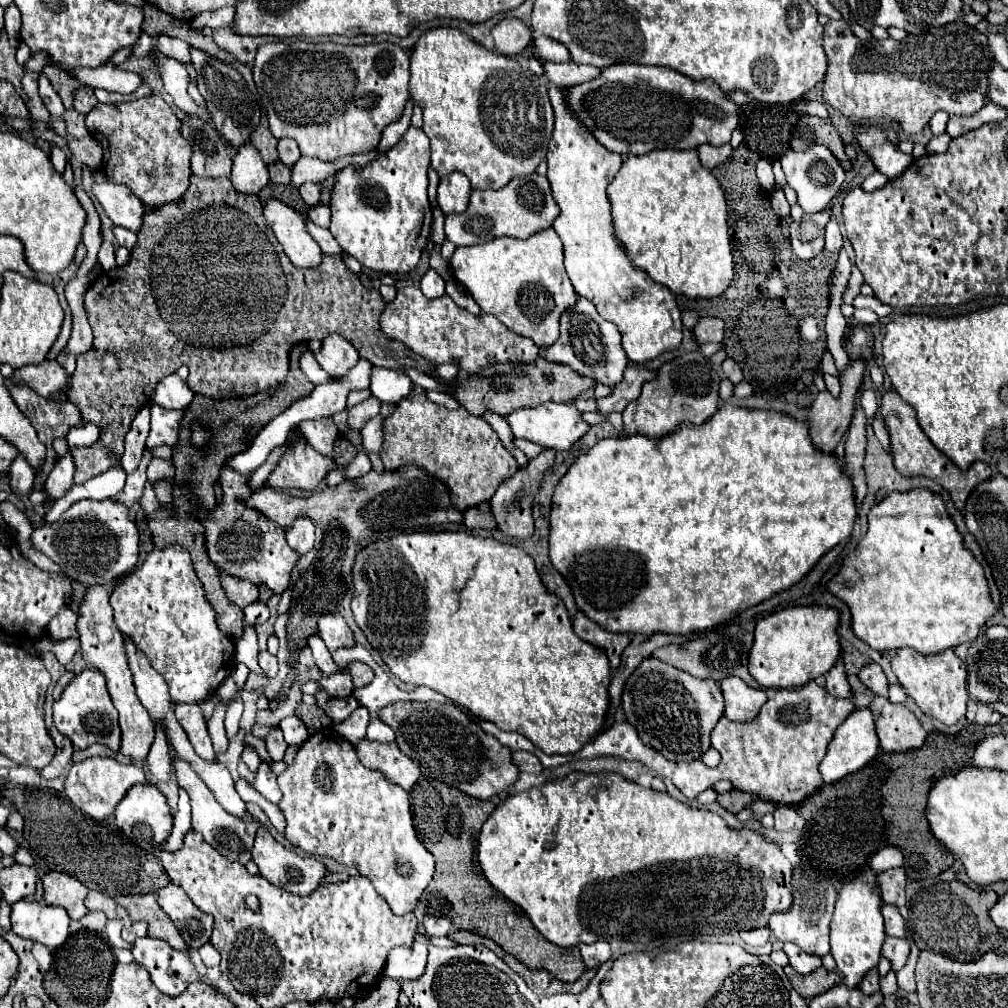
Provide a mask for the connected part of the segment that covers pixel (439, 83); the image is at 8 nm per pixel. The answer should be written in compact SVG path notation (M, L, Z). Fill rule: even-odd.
M438 27L418 39L410 57L410 95L424 111L422 129L432 143L432 169L438 177L460 171L470 179L474 189L500 189L514 177L526 177L536 171L548 151L554 113L548 87L546 95L544 85L538 85L534 95L528 95L526 81L522 81L524 73L528 73L526 61L488 51L458 29Z

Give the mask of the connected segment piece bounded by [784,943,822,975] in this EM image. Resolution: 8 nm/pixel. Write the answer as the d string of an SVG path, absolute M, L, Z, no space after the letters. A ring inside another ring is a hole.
M786 943L786 945L784 945L784 953L788 955L790 965L792 965L800 975L812 973L812 971L816 971L816 967L822 965L820 957L808 955L808 953L804 953L800 947L796 947L796 945L792 945L792 943Z

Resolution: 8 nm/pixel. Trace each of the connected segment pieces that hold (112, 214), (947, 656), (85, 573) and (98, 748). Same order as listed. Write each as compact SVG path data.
M110 181L106 183L94 183L92 185L94 197L104 207L106 215L112 219L114 225L132 229L134 233L140 229L142 217L144 217L144 205L132 191L124 185L114 185Z
M904 647L898 649L892 657L892 669L906 689L906 693L914 699L914 703L922 709L922 713L936 717L946 725L954 725L966 713L966 665L956 657L954 649L946 649L938 655L922 655L916 649Z
M84 499L84 501L74 503L56 523L52 523L52 527L46 527L46 525L38 527L32 533L32 545L36 549L40 549L42 553L46 553L62 569L64 575L68 575L72 581L80 581L84 585L108 585L118 575L134 569L134 565L138 563L136 523L130 519L128 507L124 507L122 503L108 501L108 499L104 499L104 501Z
M92 745L92 747L88 747L80 753L74 753L74 761L82 761L82 759L88 759L88 757L114 757L122 763L132 763L132 759L124 759L124 755L114 753L114 751L110 751L108 747L102 747L102 745Z

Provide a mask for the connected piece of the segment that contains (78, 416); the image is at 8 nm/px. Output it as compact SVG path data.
M10 377L5 378L5 384L18 408L31 421L32 425L34 425L34 429L36 429L36 433L38 433L38 437L40 437L40 441L46 445L46 461L44 461L44 465L38 469L38 473L36 473L36 477L34 477L34 487L32 487L34 491L40 491L40 489L44 487L44 481L46 481L48 473L52 471L52 467L54 467L54 463L56 463L56 459L58 459L58 457L56 457L56 451L52 449L52 441L54 441L54 439L58 439L58 437L66 437L66 435L68 435L68 431L70 431L72 427L82 427L82 425L84 425L84 421L82 421L82 413L80 413L78 405L68 403L68 401L50 403L48 399L44 399L44 397L36 395L30 387L26 385L18 386L13 384L12 381L10 381Z

